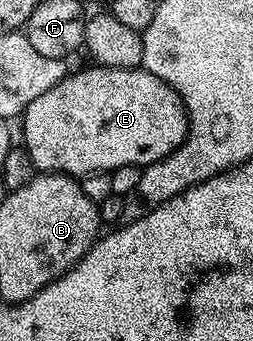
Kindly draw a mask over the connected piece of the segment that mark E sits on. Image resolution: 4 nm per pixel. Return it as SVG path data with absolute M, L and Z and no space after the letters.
M91 64L86 68L76 69L64 76L57 84L53 84L53 88L49 88L49 92L37 96L37 100L33 100L33 104L29 104L27 109L23 111L21 121L23 121L23 142L21 142L21 146L33 160L36 171L54 172L68 176L86 176L110 172L122 166L151 166L154 162L159 162L165 156L172 154L187 138L187 109L183 107L183 101L179 99L173 88L169 88L169 84L165 84L165 80L153 76L148 70L142 68L137 70L122 70L121 68L108 70L98 64Z

